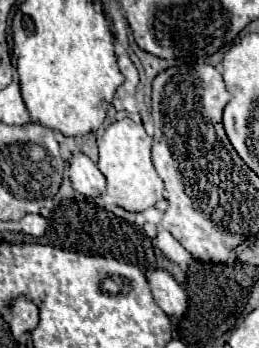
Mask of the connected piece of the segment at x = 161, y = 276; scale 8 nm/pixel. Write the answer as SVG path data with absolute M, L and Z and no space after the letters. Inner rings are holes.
M155 268L149 272L149 286L153 300L167 314L179 318L187 310L187 294L183 286L165 270Z

